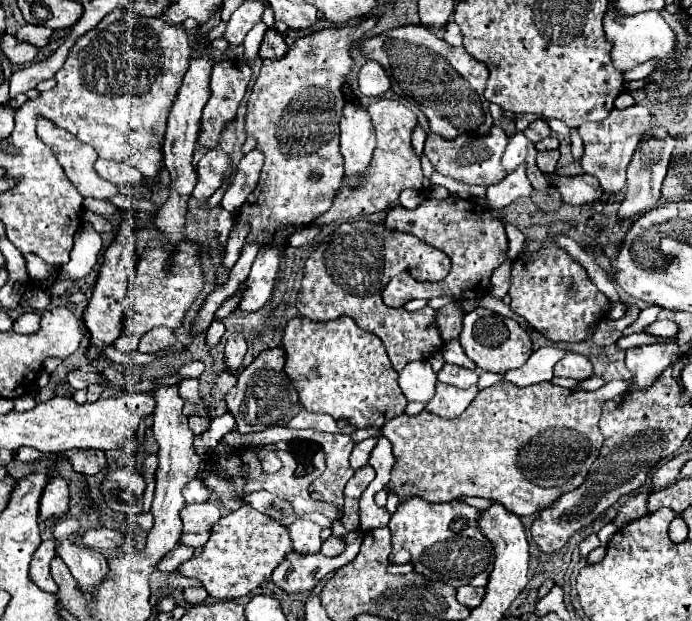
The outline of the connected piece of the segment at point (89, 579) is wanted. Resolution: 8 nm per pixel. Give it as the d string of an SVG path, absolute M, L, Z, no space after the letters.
M61 518L55 524L55 538L57 538L57 554L71 570L73 578L77 580L79 588L87 594L95 594L95 590L105 582L109 576L109 564L103 554L75 544L75 536L79 532L79 522L73 518Z

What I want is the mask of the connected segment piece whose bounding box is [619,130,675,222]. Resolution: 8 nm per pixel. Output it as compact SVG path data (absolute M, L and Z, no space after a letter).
M651 130L647 138L665 138L665 144L667 146L657 146L657 144L641 144L635 154L633 154L633 160L629 162L627 166L627 192L625 192L625 200L619 208L619 222L621 220L629 220L631 216L639 216L639 214L645 214L649 210L653 210L661 198L661 184L663 184L663 178L665 178L665 172L667 172L667 164L669 164L669 158L671 158L671 152L673 152L673 138L667 136L665 132L661 130Z

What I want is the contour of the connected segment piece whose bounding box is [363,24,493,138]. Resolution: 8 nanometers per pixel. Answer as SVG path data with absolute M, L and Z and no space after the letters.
M409 24L409 26L387 30L373 38L367 38L363 42L363 54L369 56L371 60L377 60L385 68L387 76L391 78L391 88L399 98L405 98L417 104L417 108L427 116L431 132L443 134L445 138L455 138L461 134L489 134L493 122L489 116L489 102L483 98L489 70L483 62L475 60L463 46L457 46L457 48L449 46L445 40L437 38L425 26Z

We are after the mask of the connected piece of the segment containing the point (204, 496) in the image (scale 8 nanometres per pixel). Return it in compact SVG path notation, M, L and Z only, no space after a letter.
M199 476L193 478L193 480L185 486L183 496L185 496L185 502L187 502L187 504L201 504L201 502L207 502L207 500L209 500L209 492L207 492L207 488L203 486L203 482L199 480Z

